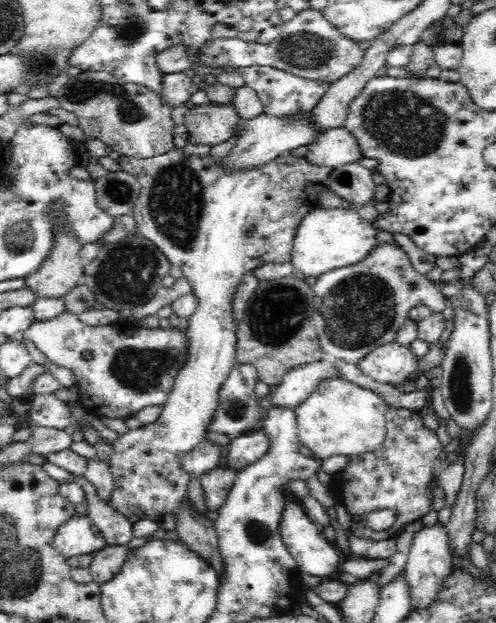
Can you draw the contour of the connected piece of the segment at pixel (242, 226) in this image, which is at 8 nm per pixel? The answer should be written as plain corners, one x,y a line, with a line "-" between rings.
175,147
165,154
145,159
120,156
118,162
121,170
132,174
141,183
140,195
132,212
138,233
161,250
170,264
181,268
198,303
197,310
187,322
189,360
177,374
167,400
161,405
162,413
153,423
111,438
115,452
108,463
114,486
111,498
105,503
135,523
144,518
159,521
167,512
175,514
184,505
191,476
181,468
180,462
185,454
208,438
221,386
238,364
238,326
232,310
237,286
243,275
251,273
253,269
269,263
285,264
291,260
295,230
305,214
309,214
315,206
320,206
317,190
326,189
324,181
330,175
330,170
323,166
313,166
303,157
284,154
253,170
226,170
219,160
209,155
187,156
182,148

